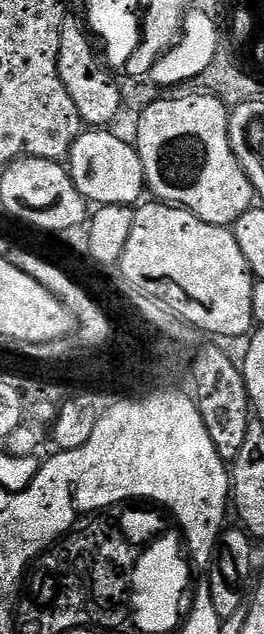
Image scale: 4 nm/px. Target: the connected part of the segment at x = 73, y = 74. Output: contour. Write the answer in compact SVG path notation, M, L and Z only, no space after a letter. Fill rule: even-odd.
M68 16L62 25L58 57L60 80L64 80L64 88L68 88L68 96L72 96L76 108L80 108L83 123L90 128L106 128L123 109L121 92L115 75L107 69L99 55L98 58L94 55L94 46L90 43L91 35L87 27L82 22L81 24L74 19L74 16Z

